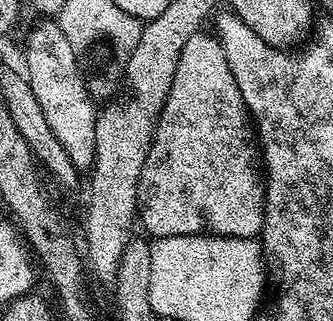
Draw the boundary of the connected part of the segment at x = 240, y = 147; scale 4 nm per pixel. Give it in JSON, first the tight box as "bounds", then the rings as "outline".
{"bounds":[137,32,265,239],"outline":[[[198,32],[187,40],[183,52],[179,56],[179,64],[175,68],[175,80],[171,84],[171,92],[161,109],[161,119],[157,122],[157,131],[153,134],[145,167],[142,169],[141,180],[138,184],[137,200],[139,203],[139,222],[153,233],[154,239],[174,238],[180,234],[200,234],[208,232],[213,236],[223,238],[253,238],[262,233],[265,224],[265,183],[263,170],[259,165],[259,146],[255,141],[255,126],[245,108],[245,101],[235,84],[235,76],[227,64],[227,56],[221,47],[221,41],[212,33]]]}

